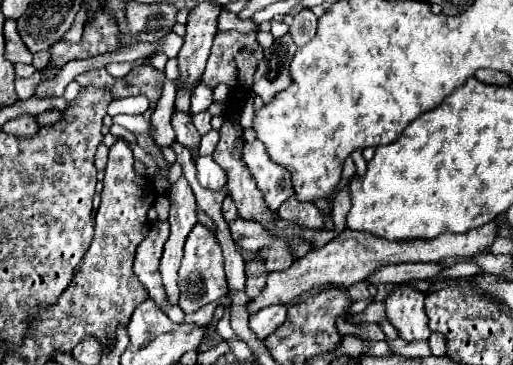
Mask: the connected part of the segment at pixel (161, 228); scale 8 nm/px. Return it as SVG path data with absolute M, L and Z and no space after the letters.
M155 222L149 236L139 244L139 250L135 254L133 270L135 270L137 278L139 278L139 282L149 292L149 298L169 316L169 320L181 322L185 314L177 304L171 304L167 300L163 280L161 280L161 272L159 272L163 244L167 242L167 238L169 238L167 222Z

